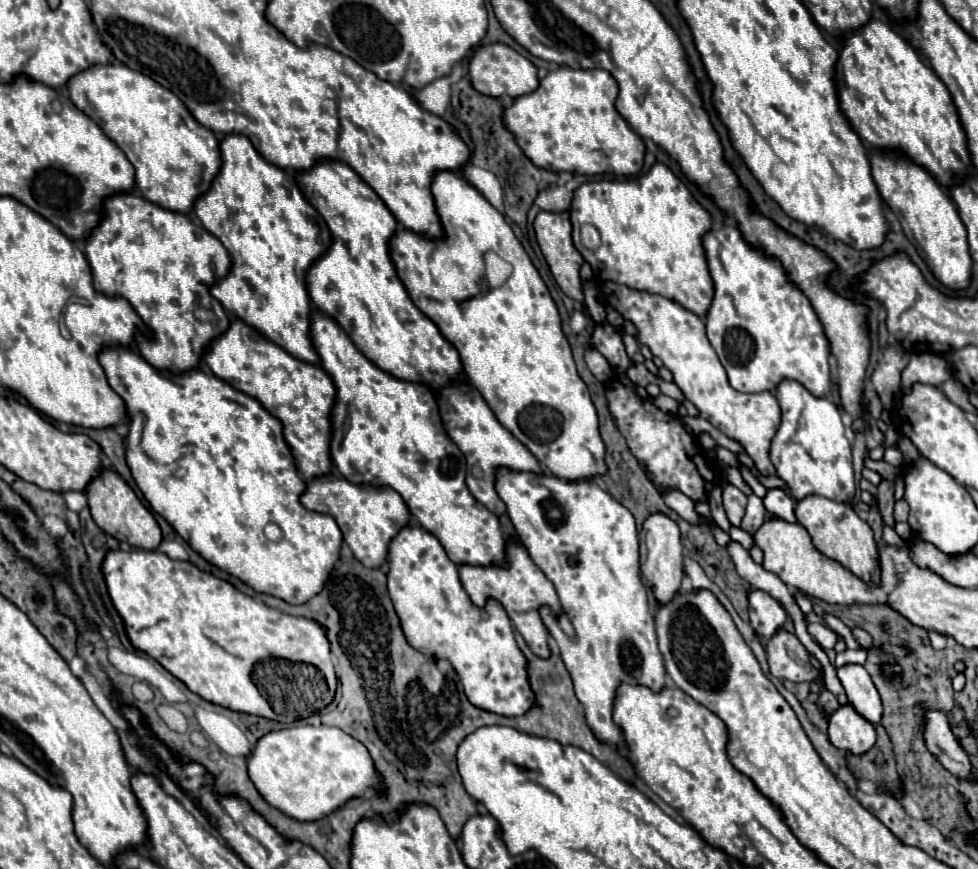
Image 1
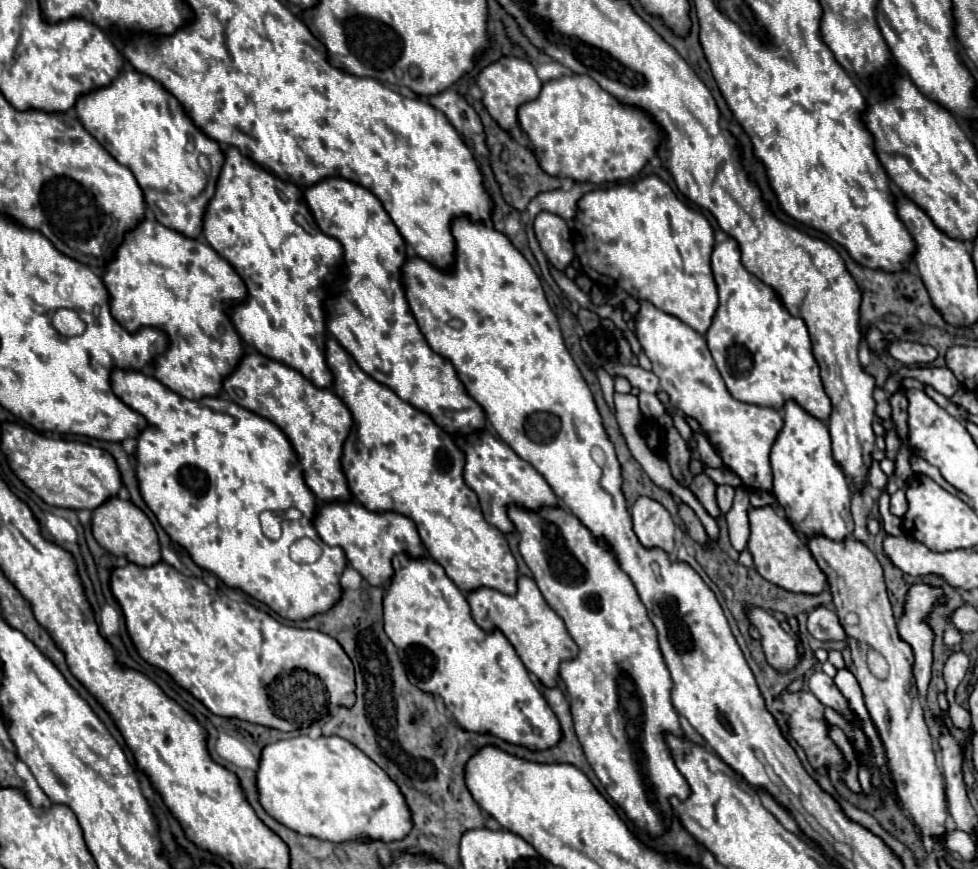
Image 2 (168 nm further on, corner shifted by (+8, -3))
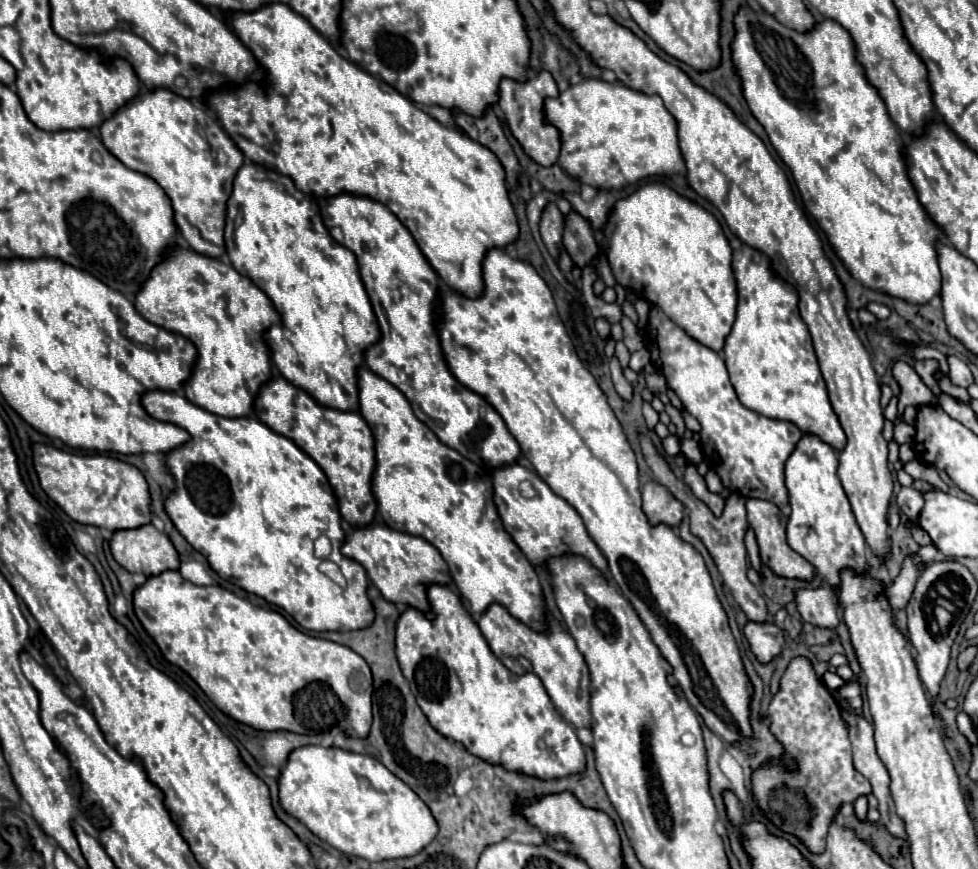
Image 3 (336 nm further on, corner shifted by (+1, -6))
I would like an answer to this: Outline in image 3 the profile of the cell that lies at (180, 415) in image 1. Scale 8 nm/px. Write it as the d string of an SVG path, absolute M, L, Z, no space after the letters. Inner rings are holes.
M147 392L143 396L143 406L153 418L173 422L191 434L191 442L165 454L165 464L169 464L169 472L173 472L177 482L177 492L173 492L173 500L165 504L165 510L175 528L209 560L211 568L223 580L229 580L231 584L237 584L239 588L283 608L305 630L349 632L369 628L373 624L375 610L367 596L367 572L361 564L341 554L345 530L335 492L323 470L301 448L297 448L293 440L273 432L255 418L221 418L211 414L177 392ZM321 534L329 536L333 542L329 560L339 564L343 576L347 578L347 588L337 586L331 578L317 570L319 558L313 554L313 542Z

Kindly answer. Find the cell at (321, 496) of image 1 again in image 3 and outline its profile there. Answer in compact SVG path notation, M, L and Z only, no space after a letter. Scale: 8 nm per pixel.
M373 522L371 526L365 526L365 528L355 528L347 536L347 540L341 548L341 554L359 562L365 568L369 580L381 590L385 600L389 600L393 604L417 608L429 620L433 620L435 614L433 614L429 598L427 598L427 588L433 584L441 584L441 586L453 584L445 560L441 558L437 548L433 548L425 538L397 532L397 530L391 530L377 522Z

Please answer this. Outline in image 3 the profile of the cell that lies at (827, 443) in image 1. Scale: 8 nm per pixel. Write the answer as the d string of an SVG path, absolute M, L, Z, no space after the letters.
M803 436L785 464L785 484L789 490L791 516L787 524L787 542L809 560L817 574L837 590L843 570L867 572L867 544L853 520L849 500L837 478L837 452L817 436Z

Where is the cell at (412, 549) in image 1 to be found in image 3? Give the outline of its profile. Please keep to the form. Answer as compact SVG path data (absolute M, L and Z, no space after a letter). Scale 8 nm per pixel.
M435 584L429 588L427 596L437 618L427 620L423 612L407 608L397 622L395 654L401 672L411 684L411 692L417 698L417 704L427 716L429 724L445 738L461 742L473 756L485 760L487 764L501 766L509 772L535 776L539 780L581 774L585 770L583 746L575 734L575 728L567 724L551 704L541 680L533 672L517 676L507 670L505 664L501 664L501 660L491 652L481 630L473 622L469 610L461 602L461 596L453 588Z

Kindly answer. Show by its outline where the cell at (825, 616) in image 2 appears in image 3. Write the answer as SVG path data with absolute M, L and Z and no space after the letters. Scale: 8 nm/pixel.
M799 588L793 594L797 610L805 622L831 630L839 624L835 592L831 592L829 588Z

